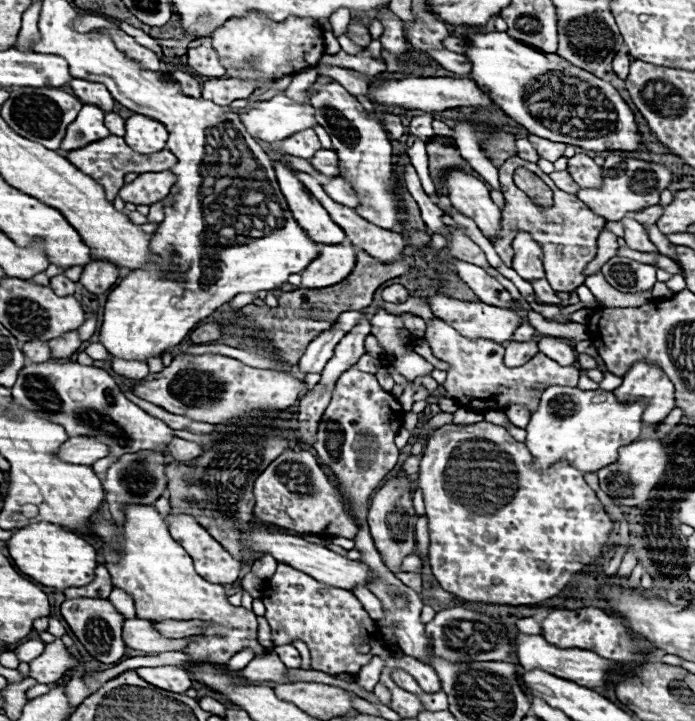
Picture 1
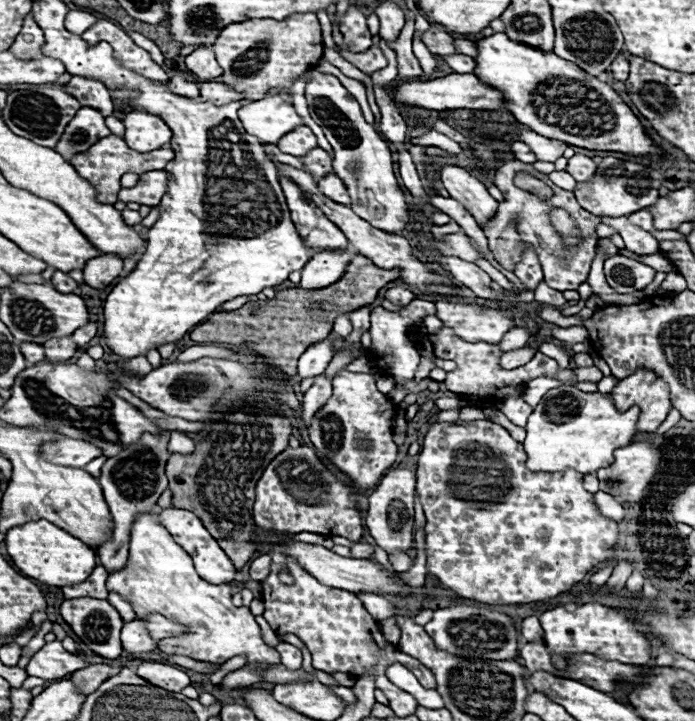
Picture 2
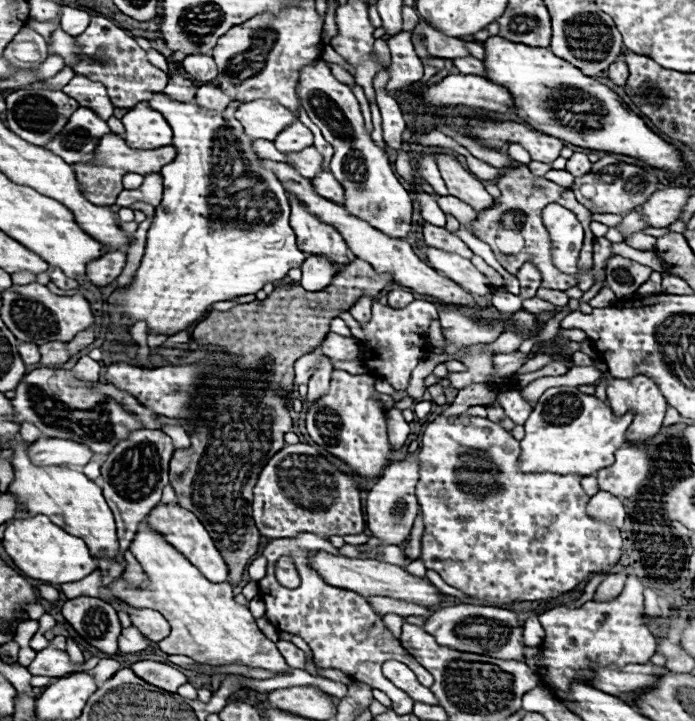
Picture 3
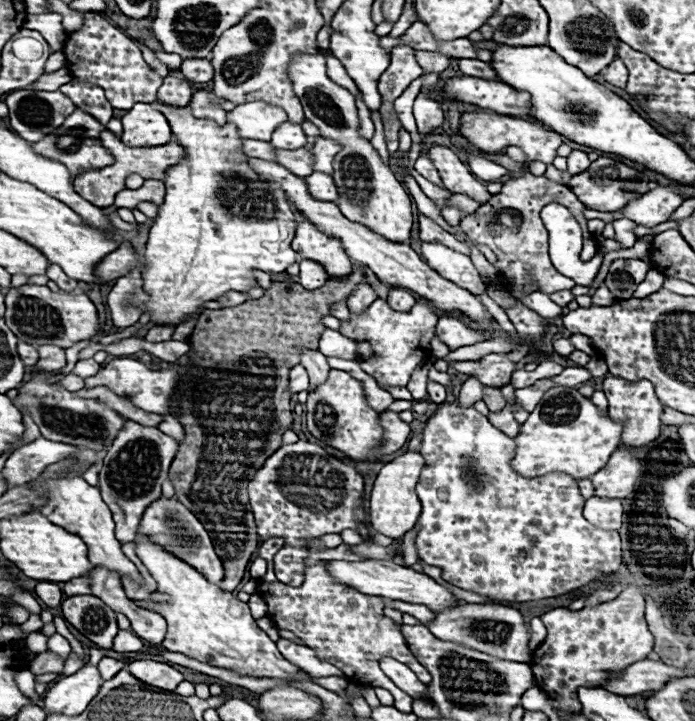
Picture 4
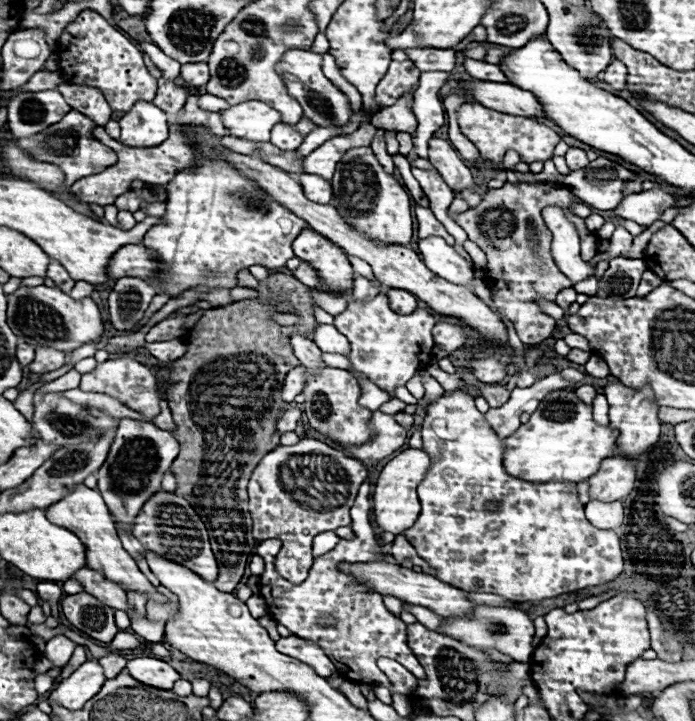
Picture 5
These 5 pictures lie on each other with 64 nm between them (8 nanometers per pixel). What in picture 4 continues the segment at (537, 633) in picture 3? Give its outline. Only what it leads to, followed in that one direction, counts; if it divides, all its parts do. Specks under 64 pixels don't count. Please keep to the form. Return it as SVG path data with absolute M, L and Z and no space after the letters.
M534 618L534 620L530 622L530 648L536 650L544 638L546 638L546 628L544 628L544 624L540 622L540 618Z

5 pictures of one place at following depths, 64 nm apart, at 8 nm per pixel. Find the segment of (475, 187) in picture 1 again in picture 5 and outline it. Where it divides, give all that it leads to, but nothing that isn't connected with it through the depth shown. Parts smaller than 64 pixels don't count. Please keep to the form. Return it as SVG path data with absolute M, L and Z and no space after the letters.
M432 136L428 160L440 172L440 176L448 182L448 186L452 190L464 190L464 188L476 186L468 166L458 158L458 152L452 148L452 144L448 140Z

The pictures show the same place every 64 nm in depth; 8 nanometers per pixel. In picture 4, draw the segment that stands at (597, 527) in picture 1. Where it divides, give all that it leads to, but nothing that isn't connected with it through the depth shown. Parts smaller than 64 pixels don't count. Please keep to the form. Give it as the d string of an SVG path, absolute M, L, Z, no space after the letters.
M458 400L442 402L436 412L426 420L424 432L422 432L422 450L420 454L426 458L426 466L420 474L420 482L416 484L416 494L422 502L422 514L416 522L418 534L416 534L416 550L420 560L424 560L430 566L438 566L442 570L442 578L462 590L470 590L482 596L490 596L496 602L530 602L530 600L542 600L542 598L554 598L560 594L566 594L570 590L576 590L580 586L586 586L590 582L596 582L604 576L610 576L620 570L622 566L622 550L620 550L620 536L616 530L602 530L594 524L590 524L582 516L584 498L580 496L578 482L564 474L552 474L552 478L524 478L516 474L510 468L512 454L516 452L516 444L512 438L508 438L504 432L494 428L486 416L474 410L474 406L460 406Z

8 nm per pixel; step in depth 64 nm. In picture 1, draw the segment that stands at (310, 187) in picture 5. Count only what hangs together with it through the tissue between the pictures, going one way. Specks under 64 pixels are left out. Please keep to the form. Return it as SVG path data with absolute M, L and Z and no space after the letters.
M330 178L330 182L322 184L324 186L324 192L334 200L334 202L340 202L344 206L350 206L350 208L356 208L360 202L358 202L358 196L354 192L354 188L344 180L344 178Z

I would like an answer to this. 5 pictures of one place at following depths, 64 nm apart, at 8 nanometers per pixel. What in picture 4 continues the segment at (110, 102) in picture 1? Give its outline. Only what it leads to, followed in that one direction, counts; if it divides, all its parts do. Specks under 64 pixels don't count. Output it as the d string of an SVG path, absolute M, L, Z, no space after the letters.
M72 80L64 86L60 86L60 92L66 94L76 104L76 108L96 116L98 122L106 124L112 118L112 106L104 98L104 90L100 86Z

